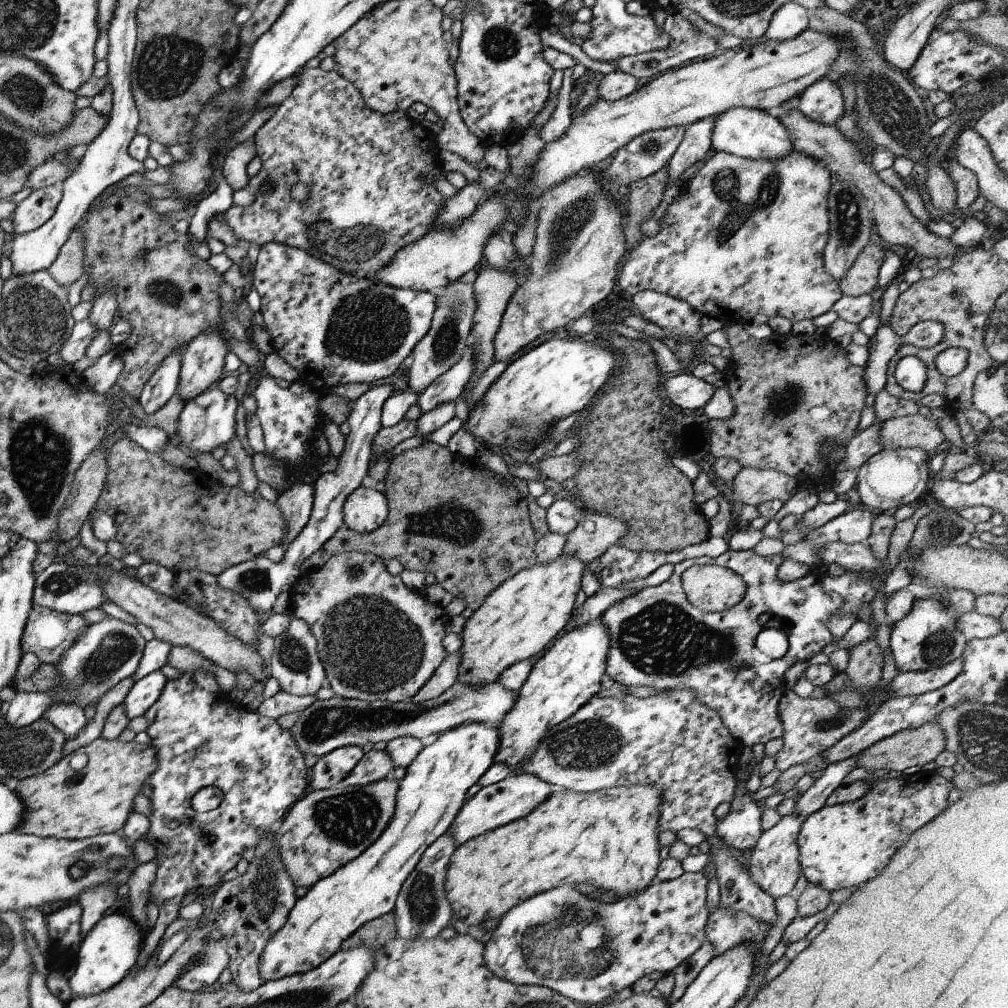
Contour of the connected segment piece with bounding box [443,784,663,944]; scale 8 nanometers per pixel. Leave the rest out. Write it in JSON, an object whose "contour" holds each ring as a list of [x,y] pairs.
{"contour":[[[617,786],[591,793],[556,787],[552,789],[543,803],[535,806],[529,814],[477,838],[471,838],[454,850],[445,872],[443,892],[451,908],[448,925],[457,935],[468,935],[475,938],[476,942],[485,944],[508,909],[531,898],[533,894],[551,890],[559,884],[589,884],[596,889],[611,892],[619,900],[639,893],[653,882],[660,849],[657,845],[656,820],[663,794],[657,786]]]}

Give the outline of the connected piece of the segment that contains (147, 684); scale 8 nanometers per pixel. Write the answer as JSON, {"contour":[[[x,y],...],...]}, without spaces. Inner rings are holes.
{"contour":[[[155,670],[147,674],[141,680],[133,683],[129,693],[123,700],[123,708],[125,708],[125,716],[129,721],[136,717],[142,717],[143,712],[155,702],[161,694],[161,690],[166,682],[165,676],[160,670]]]}

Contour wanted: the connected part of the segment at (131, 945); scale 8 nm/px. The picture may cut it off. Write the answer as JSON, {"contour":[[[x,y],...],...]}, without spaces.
{"contour":[[[121,911],[98,918],[80,940],[74,972],[67,978],[71,992],[75,996],[97,994],[111,988],[123,976],[127,976],[139,955],[143,940],[142,934],[139,934],[140,929],[129,915]]]}

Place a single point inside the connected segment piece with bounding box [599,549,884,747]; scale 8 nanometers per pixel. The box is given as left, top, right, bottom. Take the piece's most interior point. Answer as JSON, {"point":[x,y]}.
{"point":[657,639]}

